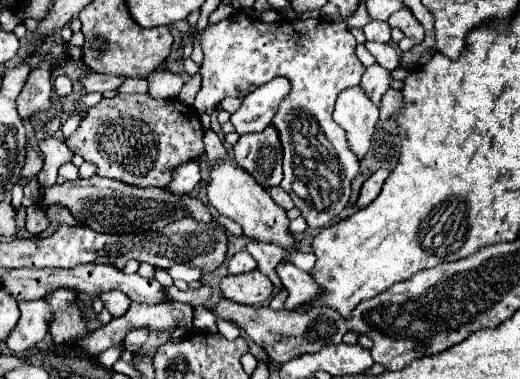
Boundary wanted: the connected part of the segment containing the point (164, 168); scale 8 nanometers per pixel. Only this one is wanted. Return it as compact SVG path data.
M119 94L115 98L117 100L103 98L97 106L89 108L79 128L69 138L65 138L65 144L75 154L97 166L97 176L113 178L139 188L165 188L171 180L171 172L175 166L185 164L203 154L203 126L193 108L185 108L175 100L155 100L149 94Z

